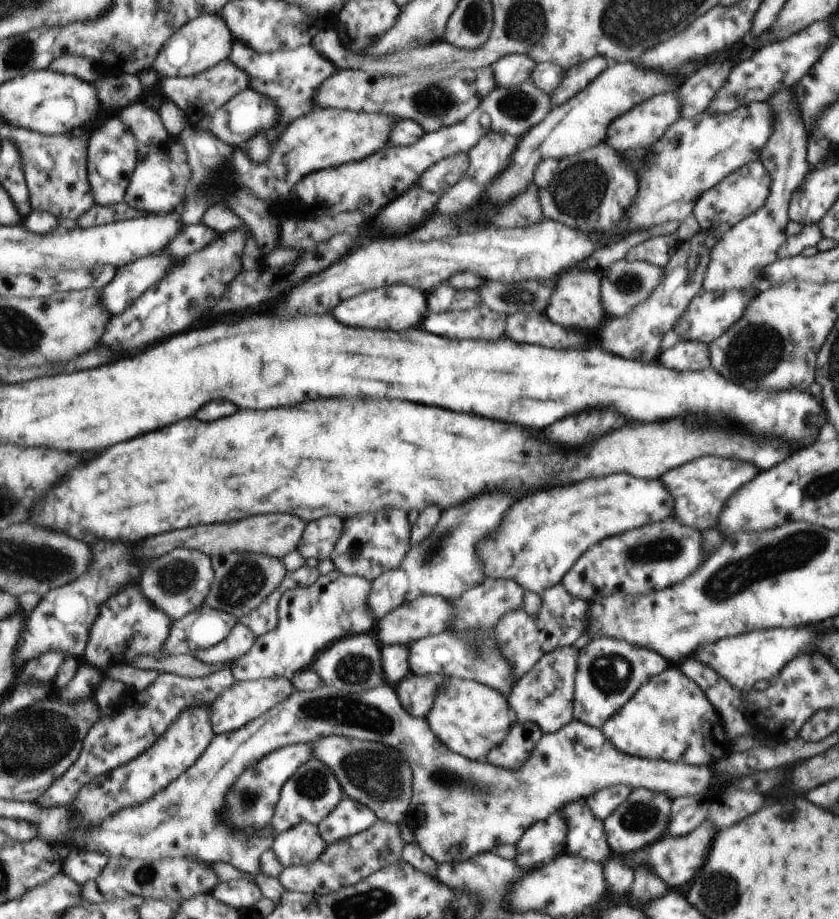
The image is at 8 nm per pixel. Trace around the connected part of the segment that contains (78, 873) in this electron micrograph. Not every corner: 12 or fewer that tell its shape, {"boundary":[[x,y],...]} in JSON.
{"boundary":[[75,851],[63,871],[82,886],[95,881],[111,858]]}

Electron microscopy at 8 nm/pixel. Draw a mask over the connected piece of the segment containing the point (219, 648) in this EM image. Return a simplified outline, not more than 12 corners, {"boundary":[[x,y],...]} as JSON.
{"boundary":[[239,622],[223,642],[193,655],[205,664],[232,664],[257,634]]}

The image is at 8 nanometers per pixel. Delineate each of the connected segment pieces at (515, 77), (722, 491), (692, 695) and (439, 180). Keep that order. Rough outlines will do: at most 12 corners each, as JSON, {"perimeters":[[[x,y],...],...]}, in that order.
{"perimeters":[[[515,53],[489,67],[496,86],[527,80],[535,62]],[[703,456],[661,476],[675,496],[671,518],[715,526],[751,464]],[[667,668],[599,730],[628,755],[710,765],[715,714]],[[468,154],[438,160],[418,178],[440,196],[465,174]]]}

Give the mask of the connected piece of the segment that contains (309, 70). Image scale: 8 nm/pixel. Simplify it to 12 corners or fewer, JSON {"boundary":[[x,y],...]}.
{"boundary":[[235,39],[230,60],[270,96],[282,119],[246,142],[271,158],[292,122],[317,110],[339,68],[312,45],[261,54]]}

